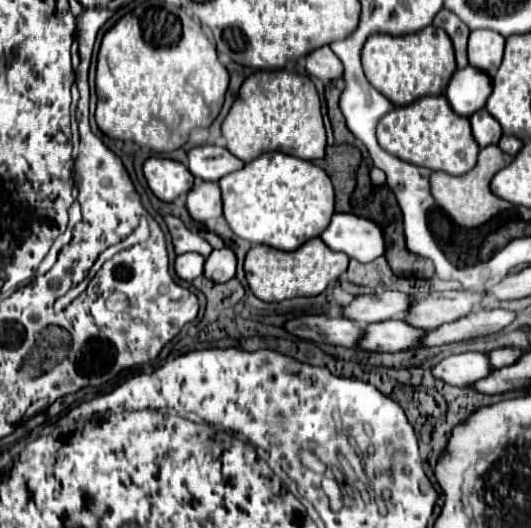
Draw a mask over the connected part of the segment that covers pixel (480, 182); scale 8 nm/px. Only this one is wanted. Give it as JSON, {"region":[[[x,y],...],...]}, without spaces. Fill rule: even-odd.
{"region":[[[486,146],[480,150],[476,166],[470,172],[466,172],[464,176],[450,176],[446,172],[432,172],[432,176],[430,176],[432,196],[460,226],[466,226],[466,228],[480,226],[480,224],[488,222],[494,214],[498,214],[502,210],[510,210],[510,206],[512,206],[510,202],[506,202],[490,192],[490,180],[494,178],[494,174],[498,170],[502,170],[510,162],[512,162],[510,154],[504,154],[498,146]]]}

